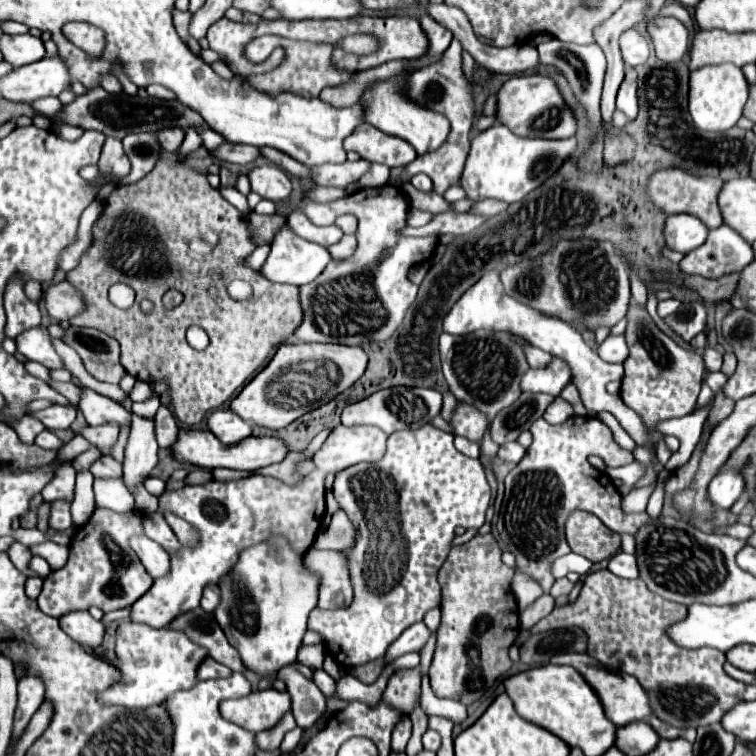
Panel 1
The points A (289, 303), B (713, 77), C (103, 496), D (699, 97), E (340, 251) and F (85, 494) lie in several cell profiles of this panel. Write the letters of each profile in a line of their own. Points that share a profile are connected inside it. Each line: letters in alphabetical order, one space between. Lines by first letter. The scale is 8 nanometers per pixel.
A
B D
C
E
F

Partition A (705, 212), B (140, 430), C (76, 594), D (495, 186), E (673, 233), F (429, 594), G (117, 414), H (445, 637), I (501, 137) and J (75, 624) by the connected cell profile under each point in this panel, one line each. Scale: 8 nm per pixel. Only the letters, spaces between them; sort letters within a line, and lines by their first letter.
A
B
C
D I
E
F
G
H
J

